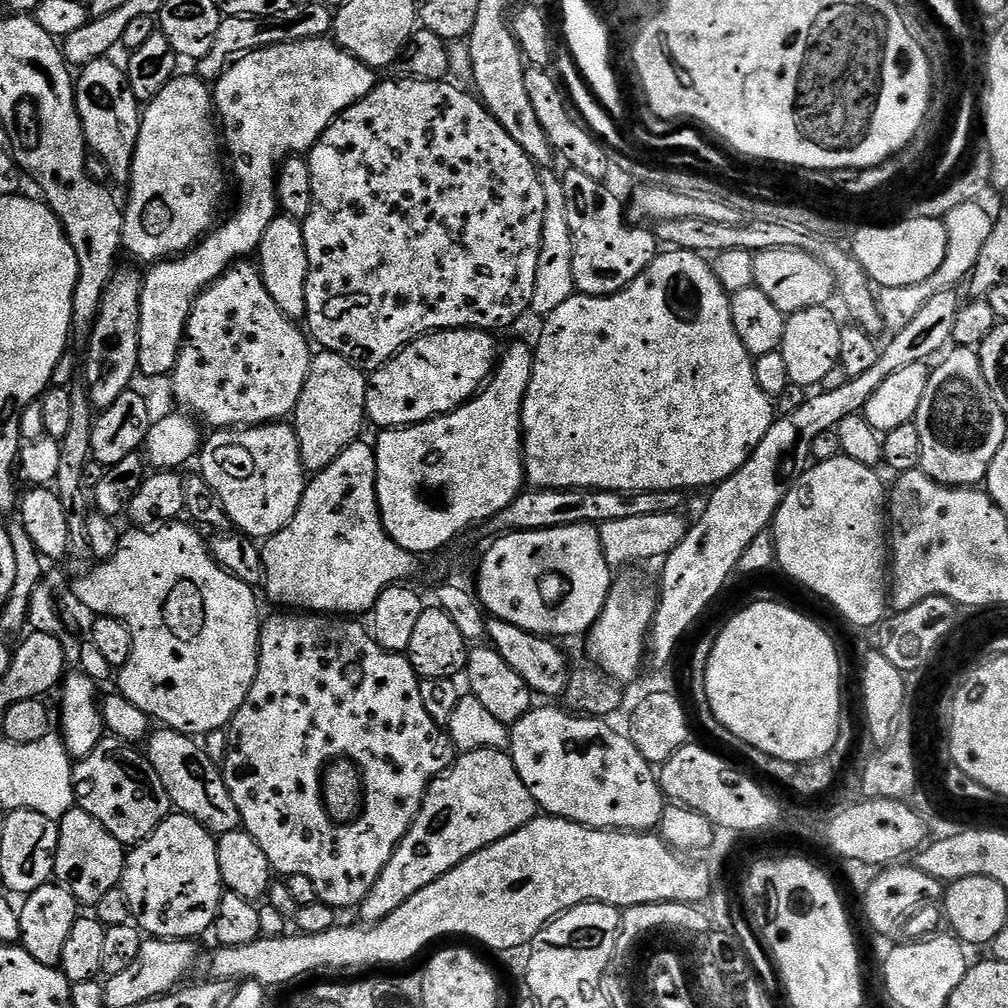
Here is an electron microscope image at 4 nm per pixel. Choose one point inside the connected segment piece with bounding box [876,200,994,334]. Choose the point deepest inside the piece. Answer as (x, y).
(968, 226)

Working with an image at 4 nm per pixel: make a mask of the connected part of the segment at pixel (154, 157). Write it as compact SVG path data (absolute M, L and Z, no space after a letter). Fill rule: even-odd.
M196 74L173 76L154 99L147 101L142 112L132 174L127 185L128 205L125 203L122 208L124 225L120 239L125 253L147 262L175 258L189 251L213 227L216 207L224 196L224 172L220 169L219 151L214 101L209 85Z

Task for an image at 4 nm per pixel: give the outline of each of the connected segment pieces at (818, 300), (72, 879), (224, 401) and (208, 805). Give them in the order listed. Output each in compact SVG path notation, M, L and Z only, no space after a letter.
M775 248L774 250L762 250L754 255L754 286L778 306L785 314L791 314L798 310L807 308L823 308L829 303L828 299L833 299L836 292L836 280L832 277L832 272L817 255L805 252L803 248Z
M74 806L65 816L61 816L58 830L58 850L56 851L55 883L61 884L75 898L77 905L95 906L110 890L121 887L124 879L126 845L118 842L94 814L86 814L79 806Z
M252 262L233 264L200 293L190 310L176 369L170 373L175 403L205 425L208 423L212 430L274 424L291 417L295 413L298 398L302 398L302 386L306 386L312 365L314 348L305 329L278 310L274 298L270 298L266 290L259 267L255 263L248 263Z
M172 729L153 731L146 742L146 755L155 773L166 787L173 807L181 814L194 818L216 837L225 836L241 829L241 816L225 784L219 765L214 764L209 754L193 737Z

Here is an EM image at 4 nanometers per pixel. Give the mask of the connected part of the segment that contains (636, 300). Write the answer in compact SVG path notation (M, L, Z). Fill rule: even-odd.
M668 250L665 253L665 256L664 253L657 255L656 259L650 262L648 269L638 278L634 278L634 282L622 291L615 292L613 296L574 295L566 302L562 302L562 306L558 306L558 310L551 312L543 321L544 329L540 332L540 341L534 344L532 377L530 378L530 386L526 390L524 409L520 419L520 426L524 433L524 474L527 483L532 488L597 488L611 492L674 492L689 490L688 488L708 490L734 475L748 461L750 454L758 446L758 442L762 442L762 438L766 438L766 430L770 430L774 419L774 400L773 397L762 394L762 386L758 386L758 378L754 378L754 357L748 353L746 346L742 346L742 338L738 338L738 330L734 330L734 318L730 318L731 295L724 289L722 282L718 282L711 263L701 253L679 250Z

